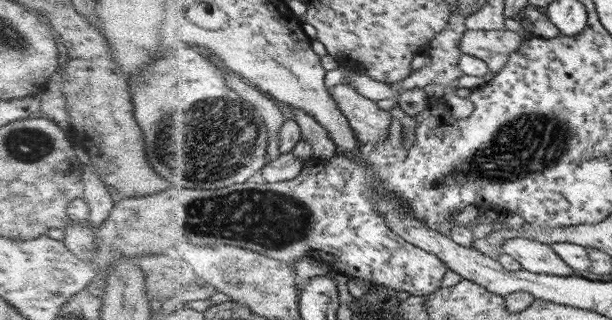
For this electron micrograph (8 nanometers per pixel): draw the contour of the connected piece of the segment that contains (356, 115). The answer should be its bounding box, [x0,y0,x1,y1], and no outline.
[331,83,392,144]

